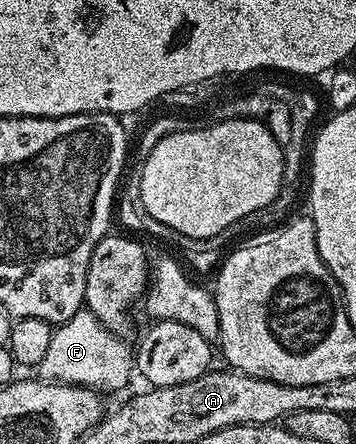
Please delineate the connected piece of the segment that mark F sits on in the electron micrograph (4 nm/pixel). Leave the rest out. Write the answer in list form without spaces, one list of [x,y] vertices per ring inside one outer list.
[[[85,309],[78,311],[68,321],[57,324],[52,333],[52,341],[48,345],[48,353],[44,353],[44,361],[40,361],[36,371],[43,380],[52,383],[71,383],[73,387],[93,387],[99,392],[122,391],[136,375],[136,355],[128,344],[122,340],[121,334],[108,330],[96,316]]]

